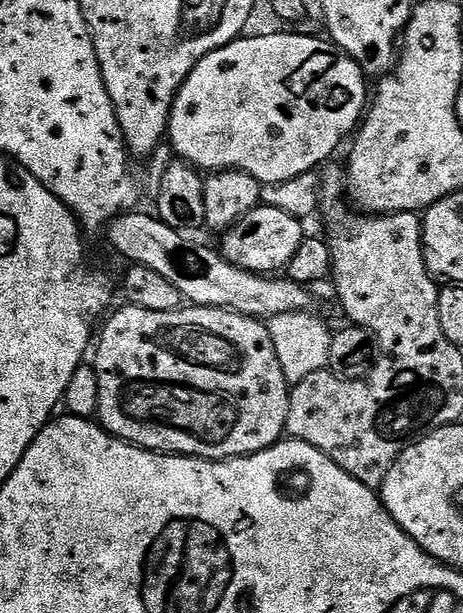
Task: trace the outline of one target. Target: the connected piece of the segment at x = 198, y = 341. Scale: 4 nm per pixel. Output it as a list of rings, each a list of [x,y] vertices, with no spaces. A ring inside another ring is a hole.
[[[123,306],[120,312],[114,312],[106,317],[102,325],[103,333],[100,336],[98,333],[97,343],[93,348],[93,367],[97,374],[97,382],[101,386],[97,420],[108,432],[122,440],[128,440],[138,448],[148,448],[151,452],[166,452],[173,456],[196,456],[202,460],[231,460],[235,456],[252,456],[253,453],[265,450],[284,439],[289,418],[291,388],[285,374],[281,374],[281,362],[277,362],[273,338],[269,338],[269,330],[262,319],[243,316],[240,312],[232,312],[230,308],[202,306],[184,306],[176,312],[158,312]]]

